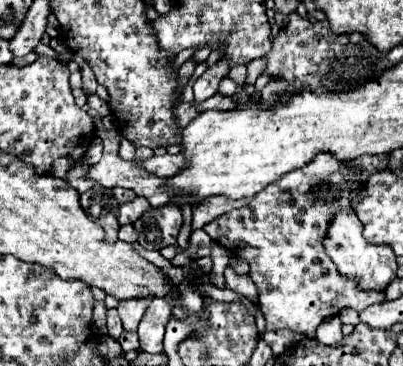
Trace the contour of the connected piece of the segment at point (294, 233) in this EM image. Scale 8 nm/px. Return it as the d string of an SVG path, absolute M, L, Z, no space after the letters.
M318 152L304 168L288 172L282 178L278 178L278 182L268 184L246 206L230 210L204 226L204 232L214 242L228 248L232 256L240 256L248 260L250 264L248 274L260 290L260 310L266 318L268 330L288 328L292 332L304 334L306 338L314 338L318 326L326 318L336 316L342 308L354 308L360 312L372 302L384 302L384 294L362 292L354 286L354 282L350 282L348 278L342 278L334 262L328 258L322 244L332 218L340 210L354 210L362 200L364 188L366 188L362 180L362 172L364 172L362 168L350 166L348 162L338 160L330 152Z

